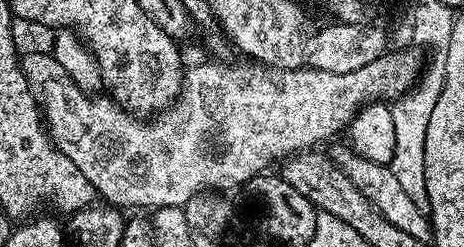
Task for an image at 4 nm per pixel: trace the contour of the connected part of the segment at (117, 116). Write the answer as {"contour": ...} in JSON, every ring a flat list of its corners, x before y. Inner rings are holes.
{"contour":[[387,51,383,56,375,59,373,63,369,63,368,66,363,67,359,71,350,71,348,74,331,74,329,71,314,69,312,67,282,70,268,67,262,63,247,63,244,69,234,69,231,65,195,65,192,69,190,66,184,72,183,89,179,93,179,100,174,105,170,106,166,111,160,112,154,119,140,119,138,116,132,115,130,112,120,108,110,96,104,95,104,97,99,97,103,95,92,95,86,93,81,87,77,87,77,83,65,71,65,67,61,67,61,63,57,63,57,59,50,52,22,54,21,64,25,79,29,83,29,91,33,95,35,104,39,106,39,112,42,120,45,122,45,132,51,138,52,143,55,144,55,148,62,151,69,159,73,159,73,164,77,167,77,171,81,171,81,175,85,175,85,179,89,179,89,183,93,183,96,194,106,204,122,207,124,210,131,209,127,211,154,211,161,207,169,207,170,205,182,207,186,201,198,193,231,191,227,189,233,188,234,185,246,186,252,177,260,176,266,170,263,168,270,161,275,161,278,157,283,159,288,155,295,155,300,151,307,151,312,147,318,146,315,145,318,141,325,140,330,133,337,132,342,125,343,128,348,126,364,105,379,103,387,99,383,97,398,99,404,93,410,93,417,84,417,69,415,73,414,55,411,53,393,53,393,51]]}

